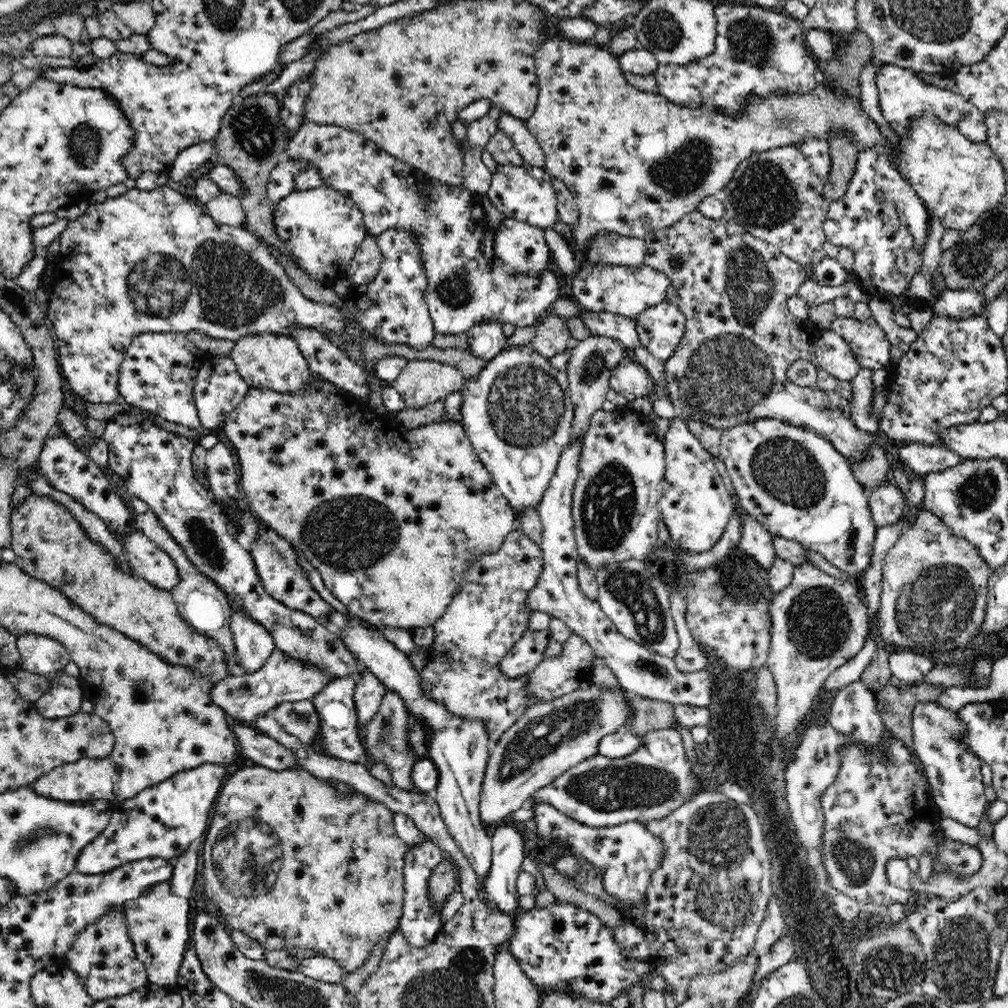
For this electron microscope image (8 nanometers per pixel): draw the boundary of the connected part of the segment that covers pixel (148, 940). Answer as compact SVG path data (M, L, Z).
M170 882L156 884L144 896L134 902L126 902L122 906L122 918L130 932L130 940L134 944L136 956L144 962L150 984L158 984L164 988L172 988L178 980L182 968L182 956L186 952L186 944L190 942L190 906L188 900L176 896Z

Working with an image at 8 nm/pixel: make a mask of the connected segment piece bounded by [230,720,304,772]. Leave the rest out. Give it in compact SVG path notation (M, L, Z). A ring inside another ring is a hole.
M232 720L230 726L232 734L236 734L238 738L238 746L242 746L244 756L250 758L252 762L256 762L258 766L266 766L270 770L304 770L304 766L300 766L298 758L284 748L282 744L278 744L278 740L270 738L270 736L260 736L252 730L252 726L240 724Z

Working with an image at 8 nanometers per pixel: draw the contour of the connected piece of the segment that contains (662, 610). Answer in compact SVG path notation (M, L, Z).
M622 560L618 564L606 564L596 570L598 598L602 612L614 624L626 640L640 644L664 658L674 660L680 646L676 622L670 608L670 592L666 584L646 566L646 560Z

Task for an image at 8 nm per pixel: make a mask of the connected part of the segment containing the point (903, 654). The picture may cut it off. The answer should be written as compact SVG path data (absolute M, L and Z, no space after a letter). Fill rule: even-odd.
M898 650L896 654L888 656L888 662L890 662L890 674L896 676L902 684L912 684L912 686L924 684L924 678L934 668L930 656L908 650Z

